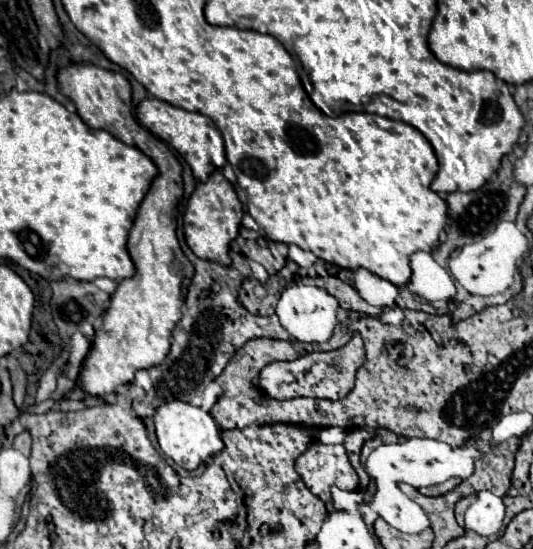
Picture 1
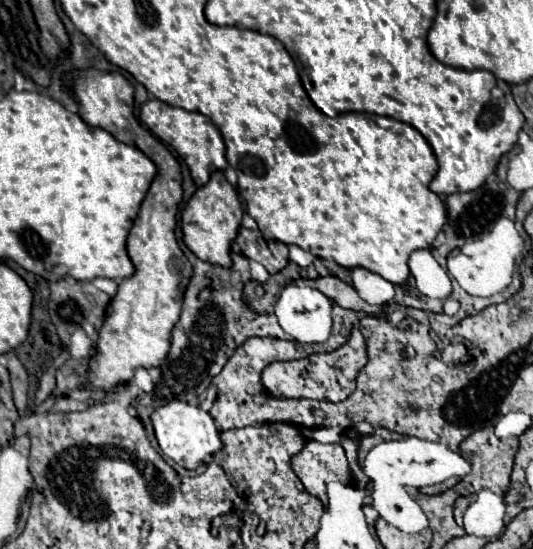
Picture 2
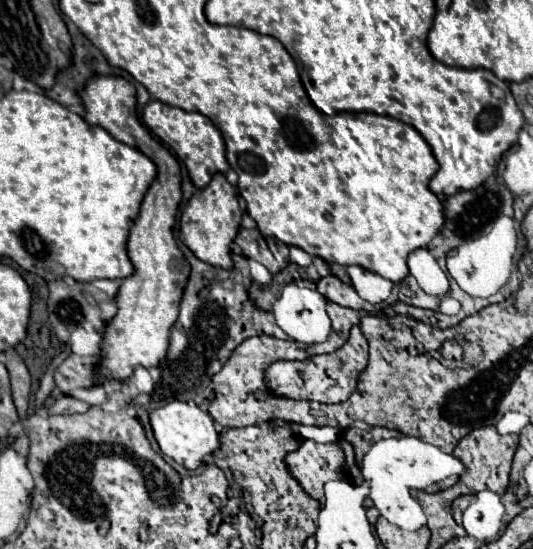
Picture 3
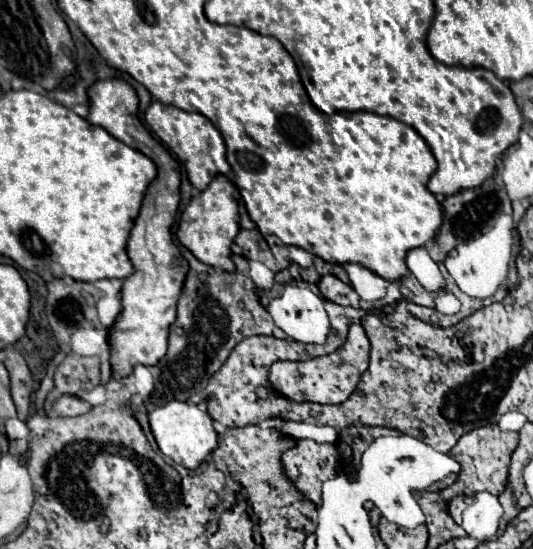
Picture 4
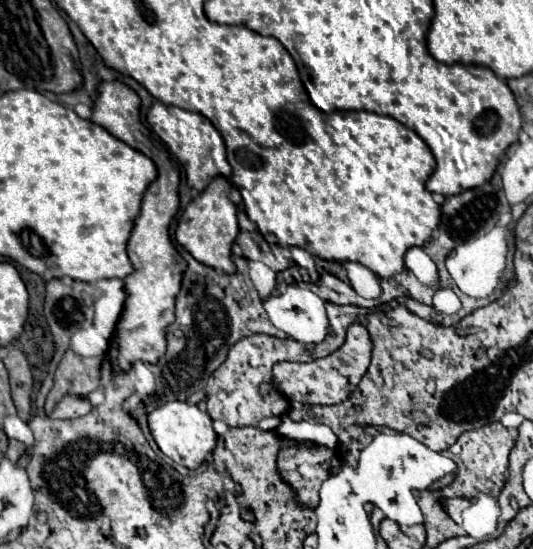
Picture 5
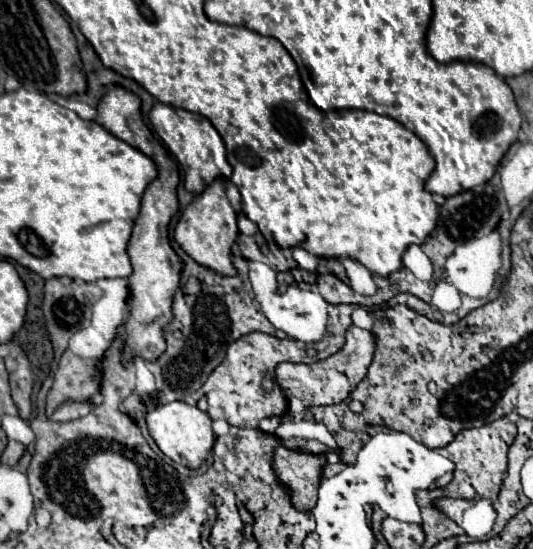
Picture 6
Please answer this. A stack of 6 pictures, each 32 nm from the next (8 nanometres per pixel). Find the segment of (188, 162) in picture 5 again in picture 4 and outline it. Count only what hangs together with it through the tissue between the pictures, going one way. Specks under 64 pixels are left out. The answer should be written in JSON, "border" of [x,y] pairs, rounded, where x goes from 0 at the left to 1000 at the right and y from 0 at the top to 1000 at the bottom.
{"border":[[[289,182],[274,197],[270,219],[281,230],[281,237],[308,262],[315,262],[315,270],[349,302],[353,324],[356,324],[356,332],[360,332],[364,342],[383,346],[405,317],[428,317],[432,313],[432,299],[424,295],[420,255],[417,255],[409,233],[402,226],[394,226],[394,219],[386,211],[379,211],[371,204],[349,204],[349,200],[338,200],[330,193],[311,193],[311,189]]]}

